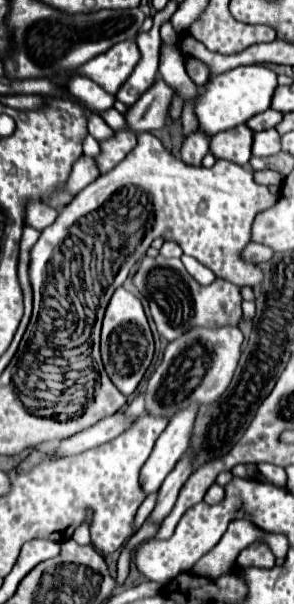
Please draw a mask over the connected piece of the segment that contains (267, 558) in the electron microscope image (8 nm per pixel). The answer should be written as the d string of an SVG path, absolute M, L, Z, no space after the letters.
M255 541L251 543L247 549L243 549L237 557L237 563L241 567L265 567L265 569L271 569L275 565L275 555L273 551L269 549L269 545L265 541Z

